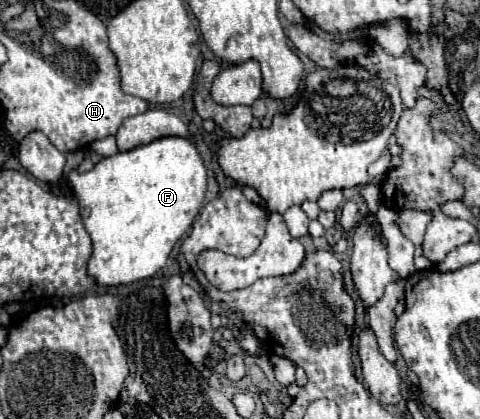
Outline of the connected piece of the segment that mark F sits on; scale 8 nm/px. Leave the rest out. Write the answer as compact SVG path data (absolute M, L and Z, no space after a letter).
M163 137L149 145L103 157L91 171L71 171L67 179L79 197L83 225L93 241L93 253L87 261L87 275L101 287L129 285L155 275L167 263L175 243L193 225L207 189L207 169L203 159L193 141L183 137Z

